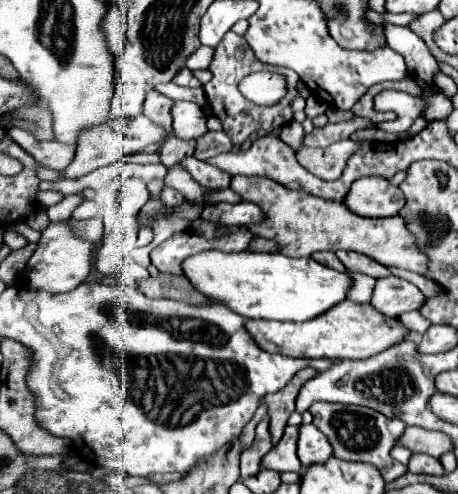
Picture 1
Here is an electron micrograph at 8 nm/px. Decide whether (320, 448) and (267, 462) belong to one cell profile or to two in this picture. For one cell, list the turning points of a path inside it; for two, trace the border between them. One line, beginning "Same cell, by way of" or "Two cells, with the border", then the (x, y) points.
Two cells, with the border (300, 426), (299, 441), (297, 442), (297, 454), (304, 467)

